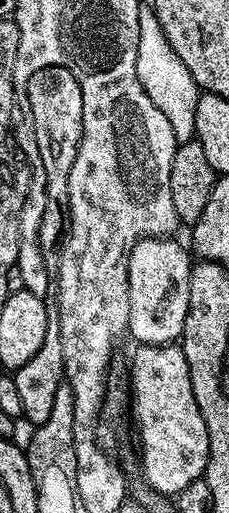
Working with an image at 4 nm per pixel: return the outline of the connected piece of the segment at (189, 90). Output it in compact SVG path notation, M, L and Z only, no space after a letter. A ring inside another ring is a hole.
M142 22L139 33L139 53L137 54L137 72L139 81L155 101L155 105L171 121L171 129L175 133L178 144L188 143L197 133L197 100L199 88L195 77L191 75L187 65L179 57L173 46L169 44L169 36L166 35L160 22Z

